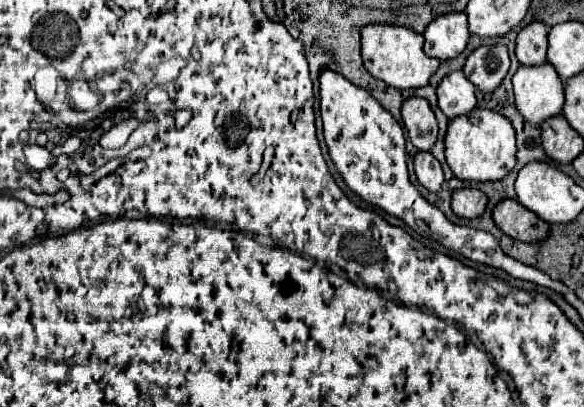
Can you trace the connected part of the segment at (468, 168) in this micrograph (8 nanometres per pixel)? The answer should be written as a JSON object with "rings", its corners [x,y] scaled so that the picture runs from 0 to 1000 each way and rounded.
{"rings":[[[817,265],[817,295],[803,285],[786,285],[769,300],[762,334],[762,388],[769,413],[786,442],[796,447],[851,447],[868,432],[885,398],[885,359],[882,359],[882,319],[865,295],[865,285],[851,275],[834,275]]]}

